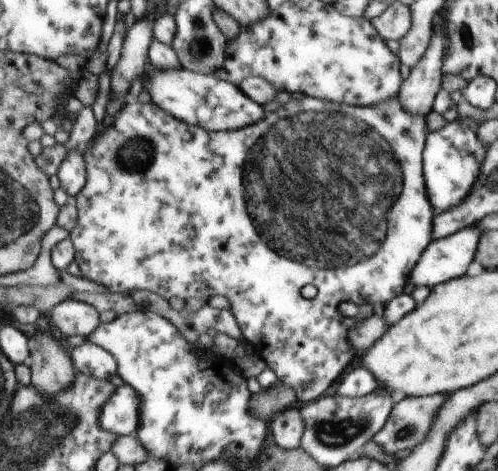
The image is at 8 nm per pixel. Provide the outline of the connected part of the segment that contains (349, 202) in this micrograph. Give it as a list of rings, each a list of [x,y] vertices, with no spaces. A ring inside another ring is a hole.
[[[304,95],[300,100],[291,99],[287,105],[281,106],[276,111],[268,112],[266,116],[263,119],[260,119],[256,124],[235,131],[210,131],[206,130],[204,127],[199,127],[198,125],[189,125],[186,121],[175,119],[170,113],[162,110],[162,108],[160,108],[160,106],[158,106],[152,100],[146,104],[140,104],[140,102],[137,101],[129,101],[128,104],[123,108],[122,112],[115,119],[115,124],[108,129],[103,128],[100,132],[98,132],[98,136],[94,137],[86,146],[82,148],[82,152],[87,164],[87,183],[73,200],[79,210],[79,219],[76,228],[70,231],[69,236],[75,246],[75,262],[78,264],[81,270],[80,276],[87,279],[89,278],[97,284],[102,285],[108,293],[125,293],[128,291],[149,290],[163,296],[166,298],[166,300],[170,300],[170,298],[178,296],[184,301],[190,300],[194,297],[208,300],[209,298],[212,298],[212,296],[225,296],[228,298],[230,302],[230,309],[235,314],[236,320],[242,329],[244,340],[246,340],[246,342],[252,346],[257,355],[266,362],[266,366],[272,369],[278,375],[281,384],[297,390],[299,404],[305,404],[319,399],[322,394],[324,394],[324,392],[326,392],[326,390],[328,390],[328,388],[334,384],[334,382],[338,383],[346,372],[351,370],[356,358],[354,356],[355,348],[349,341],[349,332],[353,330],[354,325],[358,322],[358,320],[346,316],[346,314],[342,312],[344,306],[351,303],[356,304],[356,306],[358,306],[358,304],[369,304],[373,306],[376,312],[378,312],[382,306],[389,302],[390,299],[393,299],[395,296],[407,291],[409,289],[408,285],[410,271],[413,271],[413,266],[417,263],[417,260],[421,258],[422,251],[429,246],[429,243],[432,240],[432,224],[434,222],[434,216],[436,213],[434,213],[434,208],[432,208],[430,200],[428,199],[428,190],[425,188],[424,172],[422,172],[421,168],[421,152],[424,150],[425,136],[427,134],[428,133],[426,133],[424,124],[424,117],[411,115],[408,110],[406,110],[406,108],[400,104],[400,100],[398,100],[398,98],[385,100],[372,106],[352,106],[349,104],[328,102],[324,99],[314,99]],[[250,216],[254,216],[254,220],[258,220],[258,228],[262,228],[262,234],[260,234],[260,236],[266,236],[266,240],[268,240],[268,226],[270,226],[270,242],[268,242],[268,244],[266,244],[266,242],[262,242],[262,238],[258,236],[258,232],[254,232],[254,222],[252,222],[252,218],[250,218]],[[300,250],[302,250],[302,254],[306,256],[306,258],[302,258],[302,260],[308,260],[308,264],[310,264],[310,266],[320,266],[320,268],[308,268],[306,264],[294,262],[294,260],[300,260]],[[306,284],[313,284],[315,286],[317,289],[317,294],[315,297],[308,299],[302,296],[302,288],[304,288]],[[306,382],[310,383],[310,387],[307,389],[302,386],[302,384],[306,384]]]

